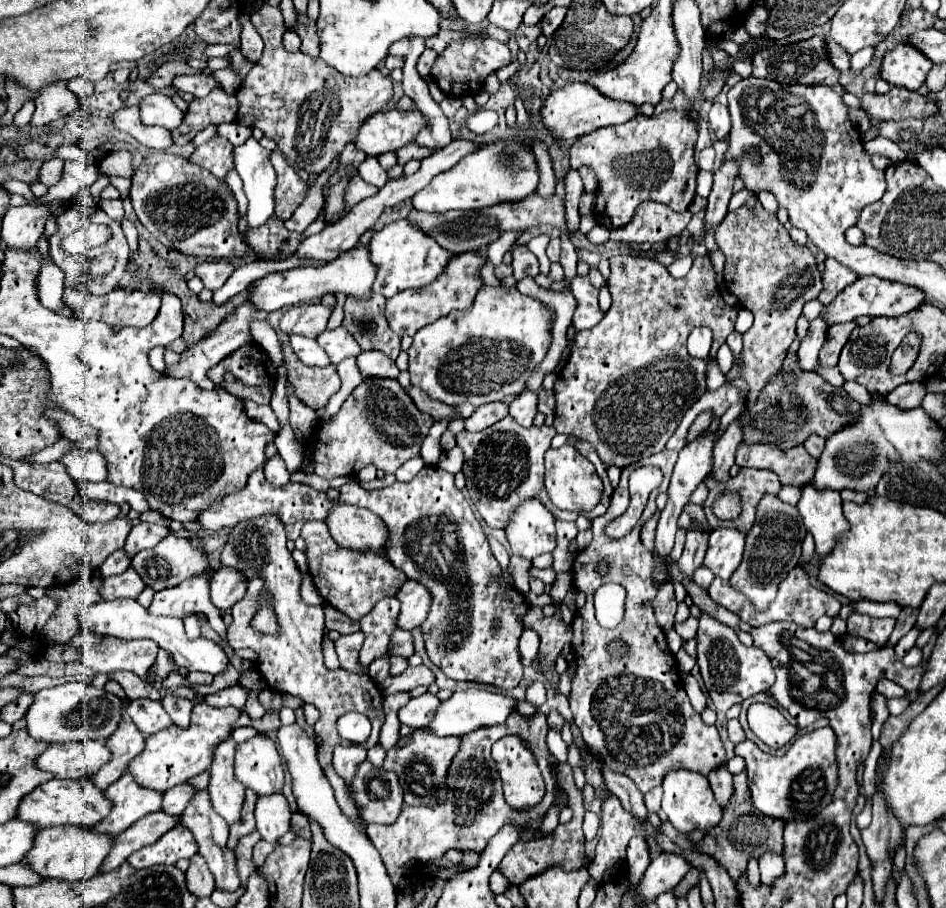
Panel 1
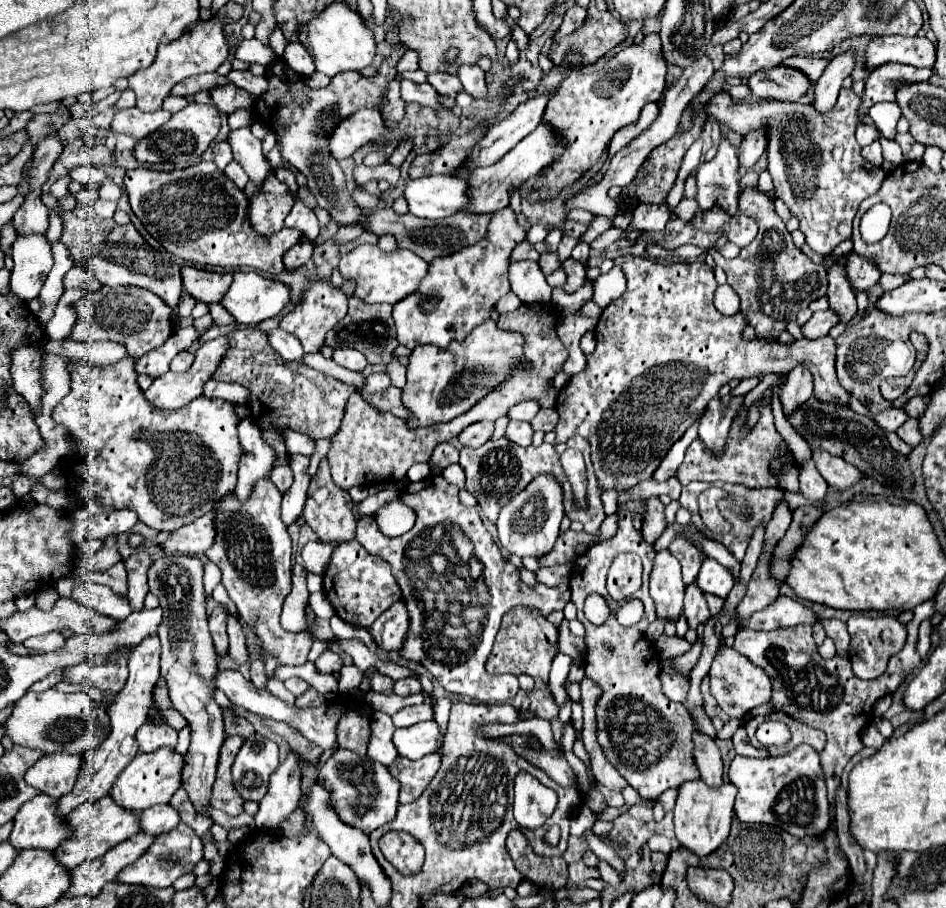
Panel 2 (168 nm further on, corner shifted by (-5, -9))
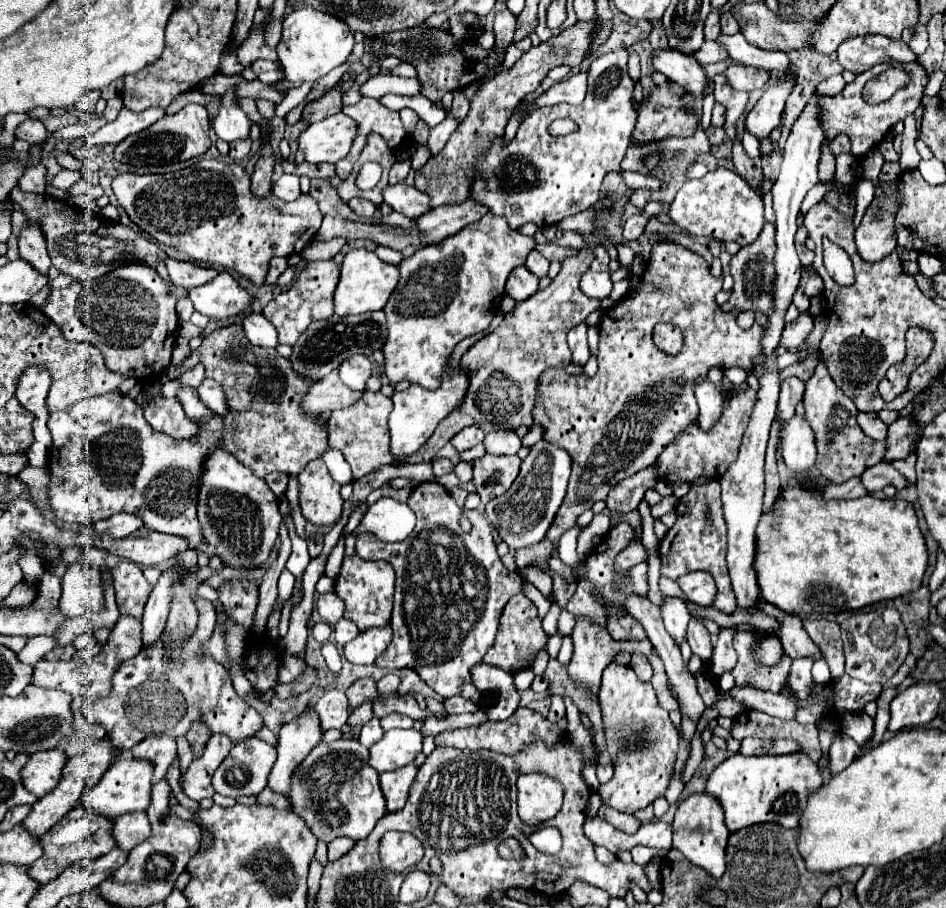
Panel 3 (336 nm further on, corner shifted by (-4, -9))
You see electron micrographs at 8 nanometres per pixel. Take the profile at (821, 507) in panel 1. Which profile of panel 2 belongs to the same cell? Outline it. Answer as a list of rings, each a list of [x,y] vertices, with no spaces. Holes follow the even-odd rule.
[[[813,458],[799,464],[799,490],[809,502],[825,502],[827,496],[827,482],[817,472]]]

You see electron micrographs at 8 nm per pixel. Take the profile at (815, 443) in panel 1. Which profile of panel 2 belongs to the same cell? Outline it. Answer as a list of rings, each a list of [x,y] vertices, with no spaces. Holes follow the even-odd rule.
[[[813,450],[813,460],[817,470],[833,488],[847,488],[857,484],[863,478],[863,472],[853,464],[847,464],[843,458],[827,454],[827,450]]]

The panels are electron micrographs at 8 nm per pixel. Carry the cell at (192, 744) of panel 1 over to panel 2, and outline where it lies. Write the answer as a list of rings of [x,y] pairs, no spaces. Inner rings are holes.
[[[161,748],[149,754],[137,754],[131,764],[119,774],[115,786],[111,786],[109,796],[117,806],[127,810],[145,810],[155,804],[167,804],[177,788],[181,788],[181,770],[185,760],[171,748]]]

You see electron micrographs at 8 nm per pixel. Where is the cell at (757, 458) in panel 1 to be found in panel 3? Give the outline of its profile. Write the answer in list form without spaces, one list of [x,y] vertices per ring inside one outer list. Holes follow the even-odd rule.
[[[748,390],[746,394],[732,394],[728,396],[724,414],[718,420],[718,426],[714,426],[714,430],[702,432],[698,426],[690,426],[686,434],[680,434],[662,452],[662,458],[656,462],[660,466],[660,476],[666,476],[666,480],[672,480],[672,484],[676,482],[694,484],[696,478],[710,478],[710,480],[720,478],[728,470],[728,466],[738,458],[738,448],[744,438],[756,400],[758,400],[756,390]]]

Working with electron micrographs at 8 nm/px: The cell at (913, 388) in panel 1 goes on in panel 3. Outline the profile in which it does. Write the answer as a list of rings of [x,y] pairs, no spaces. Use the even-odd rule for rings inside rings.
[[[860,412],[858,424],[864,430],[864,434],[874,438],[874,440],[884,440],[888,436],[888,424],[882,422],[880,416],[874,412]]]

